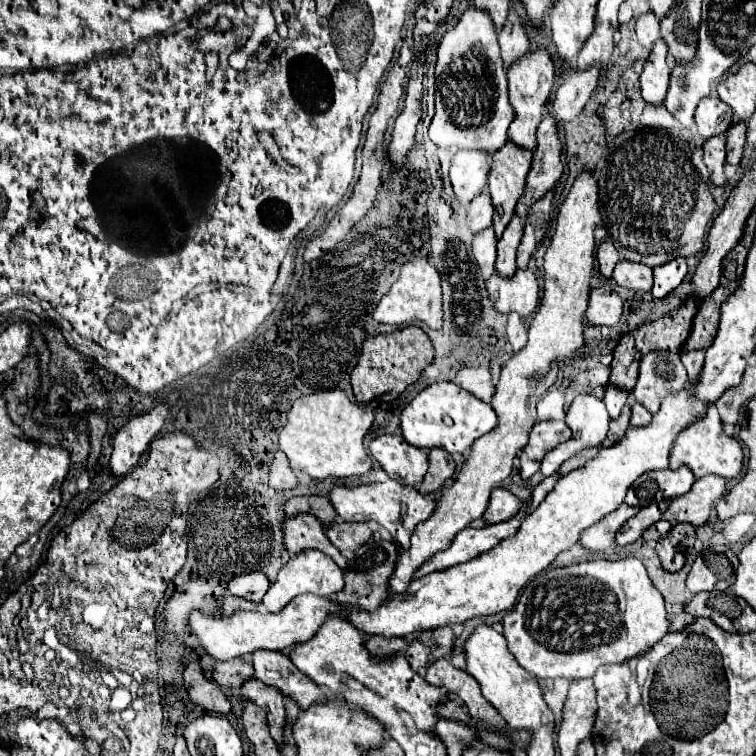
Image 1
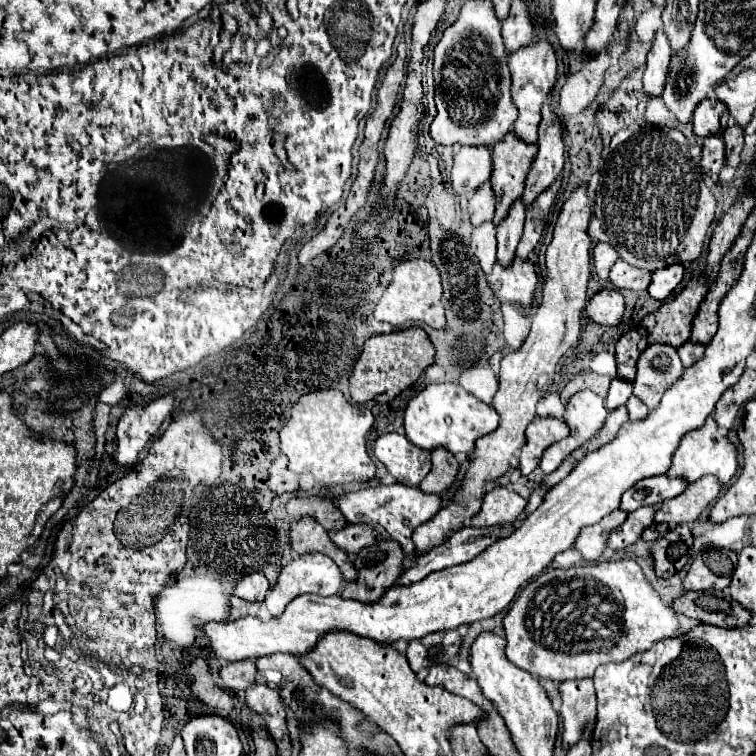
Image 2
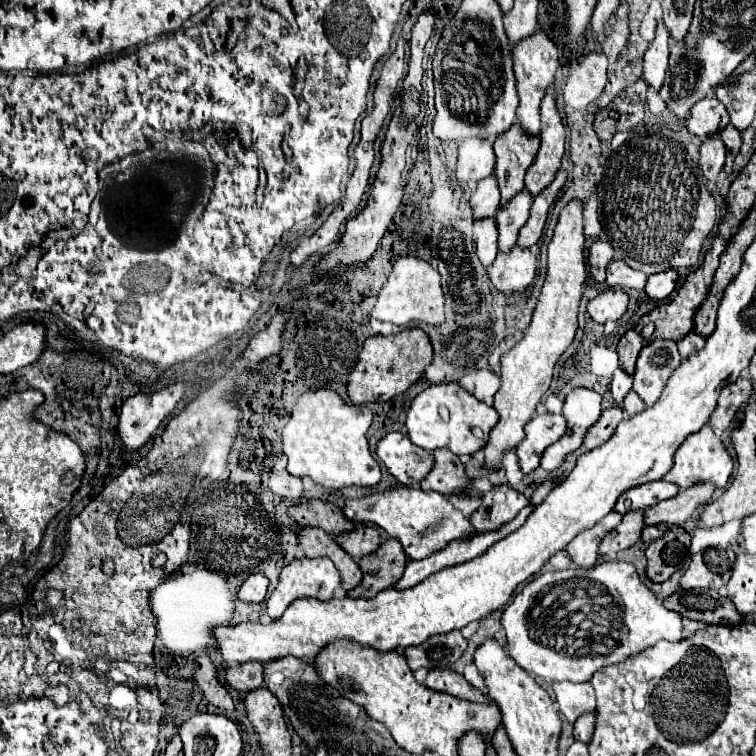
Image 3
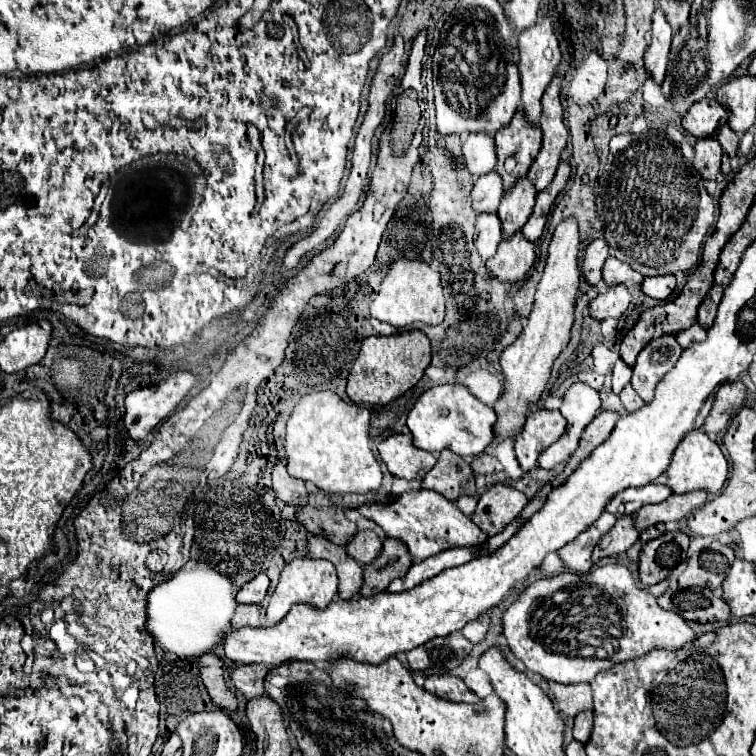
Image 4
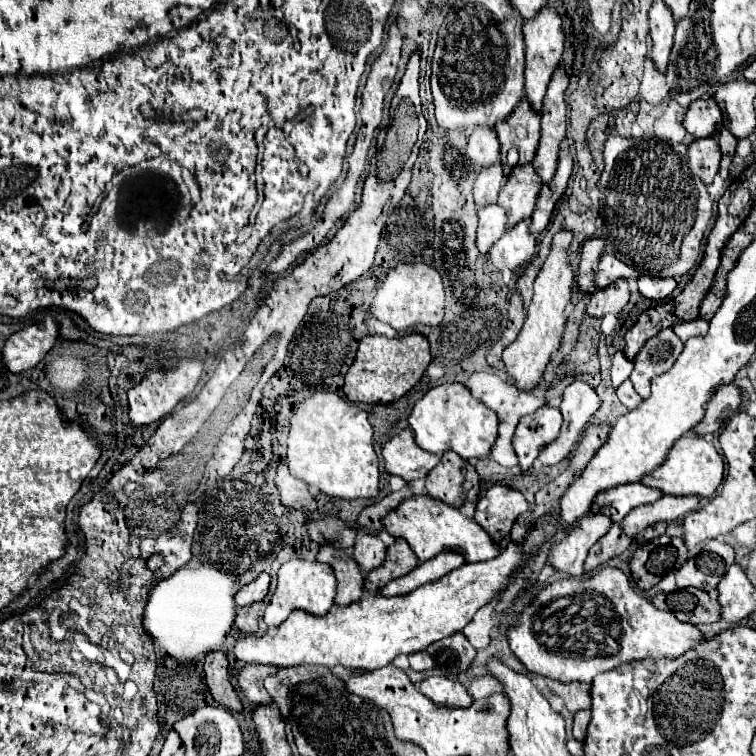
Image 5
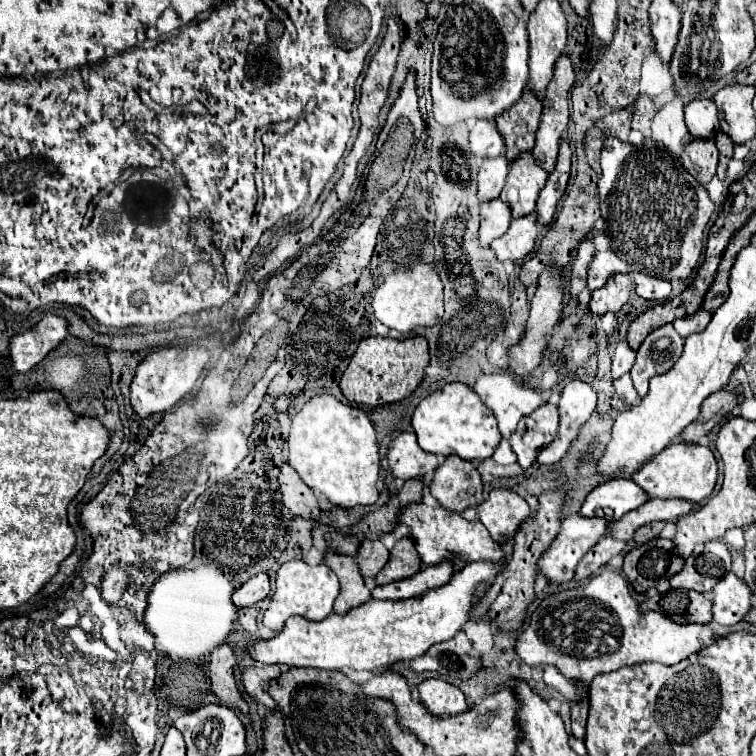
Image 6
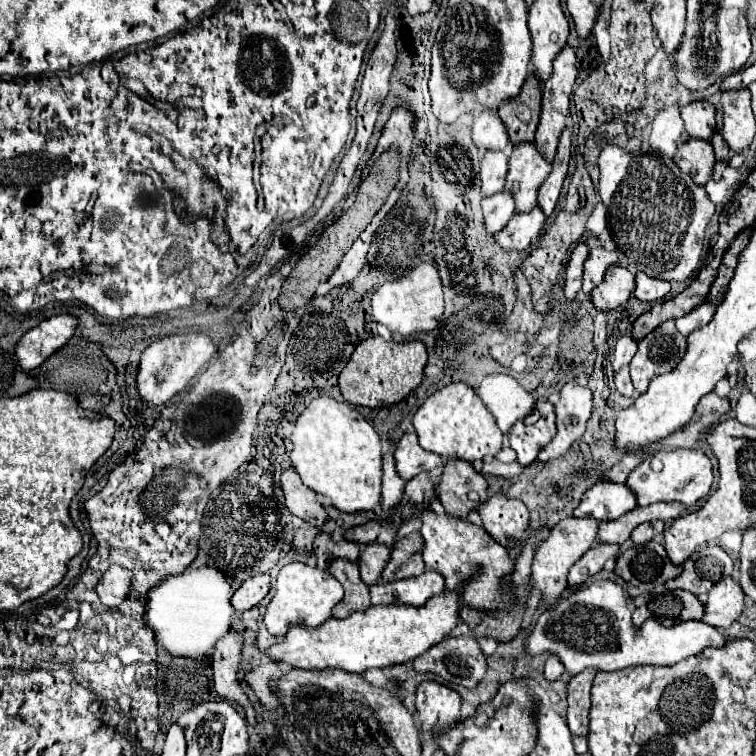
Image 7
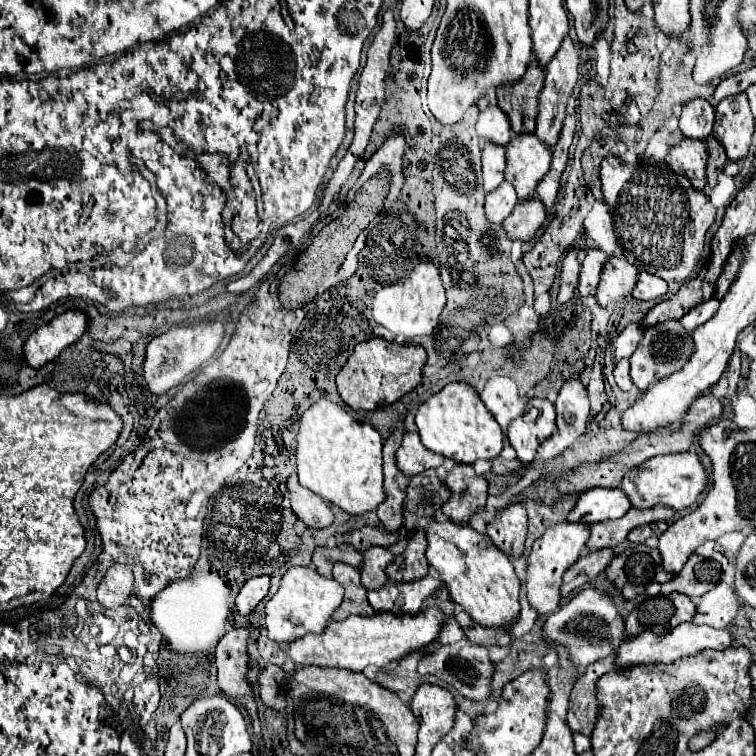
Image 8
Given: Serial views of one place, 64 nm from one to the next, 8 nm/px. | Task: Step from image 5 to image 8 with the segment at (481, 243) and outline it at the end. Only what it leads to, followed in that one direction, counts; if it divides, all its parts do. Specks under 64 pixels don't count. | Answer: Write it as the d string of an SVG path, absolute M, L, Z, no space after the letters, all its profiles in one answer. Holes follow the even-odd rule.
M502 182L496 190L486 194L486 216L494 224L502 224L506 216L510 216L512 208L516 206L518 196L510 182Z

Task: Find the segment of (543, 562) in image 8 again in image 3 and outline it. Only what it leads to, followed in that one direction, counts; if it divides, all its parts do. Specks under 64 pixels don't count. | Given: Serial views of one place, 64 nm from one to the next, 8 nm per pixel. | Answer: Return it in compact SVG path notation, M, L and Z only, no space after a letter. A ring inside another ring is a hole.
M608 512L608 516L604 516L596 526L592 526L590 530L580 532L566 546L566 552L572 558L572 562L576 562L580 568L592 568L596 564L596 558L598 558L598 544L600 544L600 540L612 528L616 528L616 524L620 524L620 520L622 520L622 516L618 512Z

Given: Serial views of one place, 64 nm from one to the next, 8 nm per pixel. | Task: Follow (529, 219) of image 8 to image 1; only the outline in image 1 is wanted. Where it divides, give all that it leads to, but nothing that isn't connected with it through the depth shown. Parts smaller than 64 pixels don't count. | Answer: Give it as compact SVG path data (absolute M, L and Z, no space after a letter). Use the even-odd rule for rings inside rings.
M530 268L516 272L510 278L498 272L486 280L490 300L498 312L518 312L520 316L530 316L538 304L538 280Z

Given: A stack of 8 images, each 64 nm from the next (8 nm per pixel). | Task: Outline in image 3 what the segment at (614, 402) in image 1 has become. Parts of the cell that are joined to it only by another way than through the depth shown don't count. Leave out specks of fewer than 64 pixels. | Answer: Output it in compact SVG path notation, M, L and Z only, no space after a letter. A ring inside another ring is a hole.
M616 368L614 376L612 376L612 386L610 386L614 400L622 402L630 388L632 388L632 376L628 372L624 372L622 368Z

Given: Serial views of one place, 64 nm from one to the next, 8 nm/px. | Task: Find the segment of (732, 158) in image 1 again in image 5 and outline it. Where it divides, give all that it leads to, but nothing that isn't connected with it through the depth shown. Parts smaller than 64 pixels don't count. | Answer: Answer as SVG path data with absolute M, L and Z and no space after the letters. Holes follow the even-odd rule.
M722 128L718 132L718 146L722 150L722 164L720 164L720 176L726 180L728 178L728 170L734 158L734 150L736 150L738 140L732 136L732 132L728 132L728 128Z

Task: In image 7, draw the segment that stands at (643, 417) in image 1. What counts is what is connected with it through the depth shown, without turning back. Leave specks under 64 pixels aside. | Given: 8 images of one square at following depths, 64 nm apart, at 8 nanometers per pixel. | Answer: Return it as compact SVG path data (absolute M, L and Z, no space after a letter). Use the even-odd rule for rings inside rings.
M628 366L614 372L614 382L616 382L616 388L622 396L626 396L626 398L638 396L638 392L634 392L634 386L632 386L632 380L630 380L630 374L628 374Z

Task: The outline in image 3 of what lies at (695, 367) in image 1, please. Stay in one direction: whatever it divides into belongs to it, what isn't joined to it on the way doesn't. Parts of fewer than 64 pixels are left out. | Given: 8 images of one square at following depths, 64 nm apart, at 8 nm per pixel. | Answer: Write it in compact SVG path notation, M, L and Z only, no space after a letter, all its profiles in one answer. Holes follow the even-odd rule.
M688 332L688 336L684 336L680 342L678 342L678 348L680 348L680 356L688 356L690 352L696 352L696 350L700 350L702 346L704 346L704 342L706 342L706 338L704 336L700 336L698 332Z

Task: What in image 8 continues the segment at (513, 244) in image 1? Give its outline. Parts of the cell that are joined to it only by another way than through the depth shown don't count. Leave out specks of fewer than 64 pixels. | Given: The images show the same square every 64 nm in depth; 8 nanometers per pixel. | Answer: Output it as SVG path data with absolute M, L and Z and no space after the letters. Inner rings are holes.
M534 132L512 136L506 146L506 180L516 188L520 200L536 194L536 184L540 182L540 176L548 172L550 162L552 148Z

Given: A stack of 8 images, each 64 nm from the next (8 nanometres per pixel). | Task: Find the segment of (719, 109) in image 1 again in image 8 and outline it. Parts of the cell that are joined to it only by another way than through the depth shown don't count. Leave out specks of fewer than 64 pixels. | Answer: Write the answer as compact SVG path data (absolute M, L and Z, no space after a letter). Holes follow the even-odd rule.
M696 98L684 104L680 116L680 132L686 138L706 140L712 134L712 124L714 124L714 108L708 100Z

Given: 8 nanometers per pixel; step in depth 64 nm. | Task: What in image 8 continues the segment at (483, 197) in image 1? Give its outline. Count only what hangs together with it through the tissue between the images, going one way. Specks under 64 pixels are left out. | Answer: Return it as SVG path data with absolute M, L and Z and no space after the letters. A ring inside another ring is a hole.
M486 142L482 148L482 176L484 176L484 190L492 192L504 182L504 168L506 168L506 150L500 144Z

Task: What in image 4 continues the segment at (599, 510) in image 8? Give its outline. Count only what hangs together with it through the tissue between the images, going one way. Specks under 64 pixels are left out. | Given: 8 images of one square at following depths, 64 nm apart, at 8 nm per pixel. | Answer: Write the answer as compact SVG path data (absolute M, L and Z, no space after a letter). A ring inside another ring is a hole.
M646 484L640 488L626 488L622 492L618 492L608 504L606 504L606 512L614 514L614 516L626 516L632 512L638 512L640 506L646 504L656 504L666 500L672 494L670 488L658 486L658 484Z

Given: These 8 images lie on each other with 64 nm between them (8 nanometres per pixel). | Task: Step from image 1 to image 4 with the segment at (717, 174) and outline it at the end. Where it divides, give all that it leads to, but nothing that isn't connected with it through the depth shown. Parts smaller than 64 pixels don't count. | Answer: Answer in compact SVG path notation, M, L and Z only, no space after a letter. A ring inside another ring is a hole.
M702 138L694 144L694 168L704 180L714 180L720 172L722 148L716 138Z

